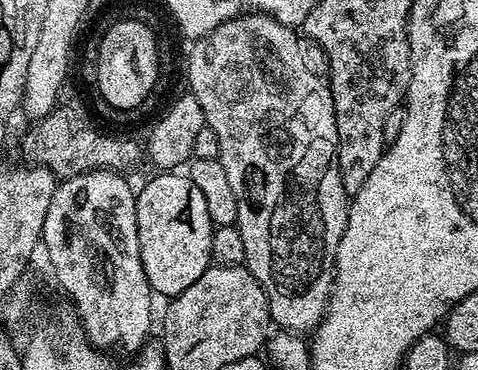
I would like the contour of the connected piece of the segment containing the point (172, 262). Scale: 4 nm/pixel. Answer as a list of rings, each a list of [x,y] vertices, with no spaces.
[[[160,172],[144,187],[139,187],[136,196],[136,223],[138,224],[138,244],[140,245],[140,259],[142,268],[146,272],[146,280],[150,284],[153,295],[165,294],[165,299],[171,300],[177,294],[186,292],[202,272],[213,265],[211,254],[211,238],[213,232],[210,212],[206,212],[206,200],[202,192],[194,188],[184,172]]]

